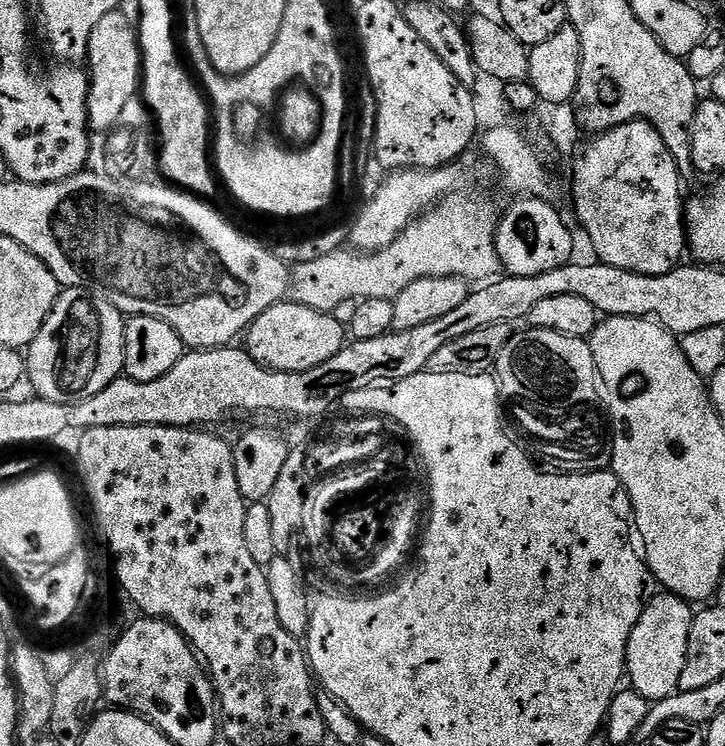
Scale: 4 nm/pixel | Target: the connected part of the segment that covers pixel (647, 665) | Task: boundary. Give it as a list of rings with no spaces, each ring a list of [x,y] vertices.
[[[653,595],[645,604],[642,618],[638,618],[638,626],[634,626],[628,639],[627,679],[631,688],[649,702],[670,698],[680,691],[682,669],[686,666],[686,646],[690,642],[690,626],[694,615],[693,605],[681,596],[659,595]]]

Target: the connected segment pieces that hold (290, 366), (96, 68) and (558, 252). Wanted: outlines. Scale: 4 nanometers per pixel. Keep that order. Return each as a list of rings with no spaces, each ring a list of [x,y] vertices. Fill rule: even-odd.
[[[281,302],[270,306],[270,310],[263,312],[248,327],[246,339],[248,339],[247,352],[265,368],[272,368],[275,372],[305,372],[314,370],[314,366],[322,366],[322,362],[330,362],[330,358],[334,358],[334,354],[338,354],[345,348],[346,328],[345,325],[336,321],[333,313],[310,310],[310,306],[302,306],[295,302]]]
[[[124,10],[106,14],[106,18],[102,18],[98,26],[94,26],[94,34],[90,34],[86,71],[90,77],[88,127],[93,133],[107,133],[121,123],[126,102],[138,96],[138,89],[142,84],[142,53],[138,28],[133,17],[131,20]]]
[[[516,198],[512,205],[500,217],[496,226],[496,252],[500,256],[503,271],[509,276],[533,276],[534,274],[550,274],[550,270],[558,270],[570,262],[568,251],[572,248],[572,232],[564,225],[560,212],[554,205],[548,204],[544,198]]]

